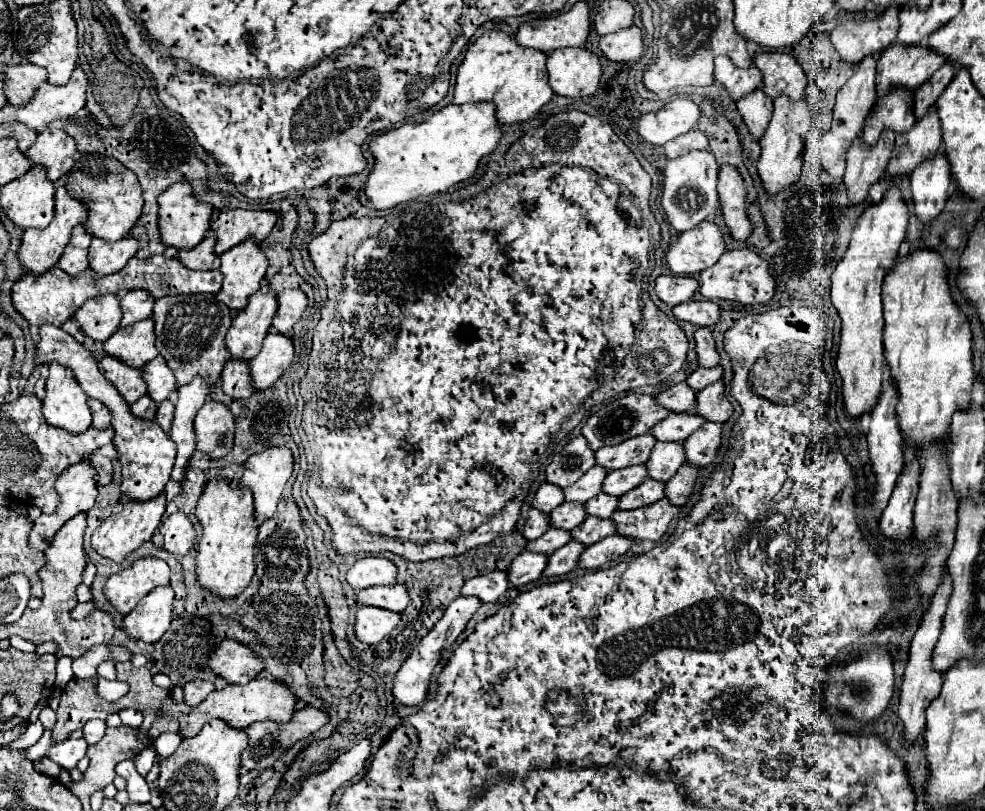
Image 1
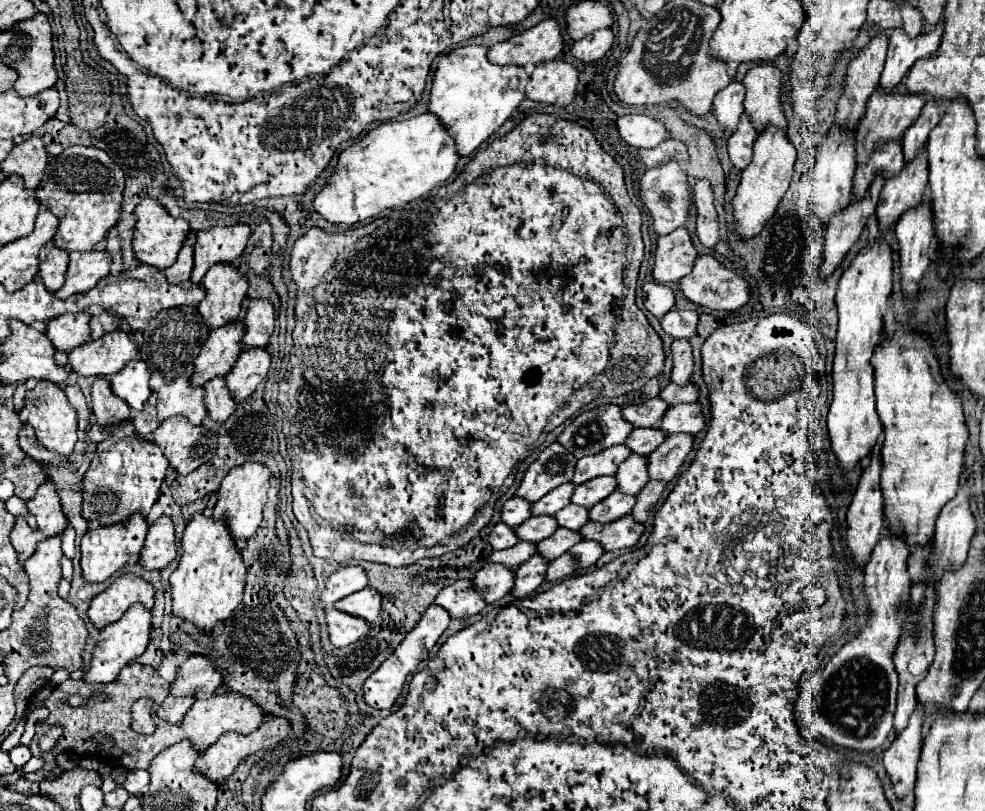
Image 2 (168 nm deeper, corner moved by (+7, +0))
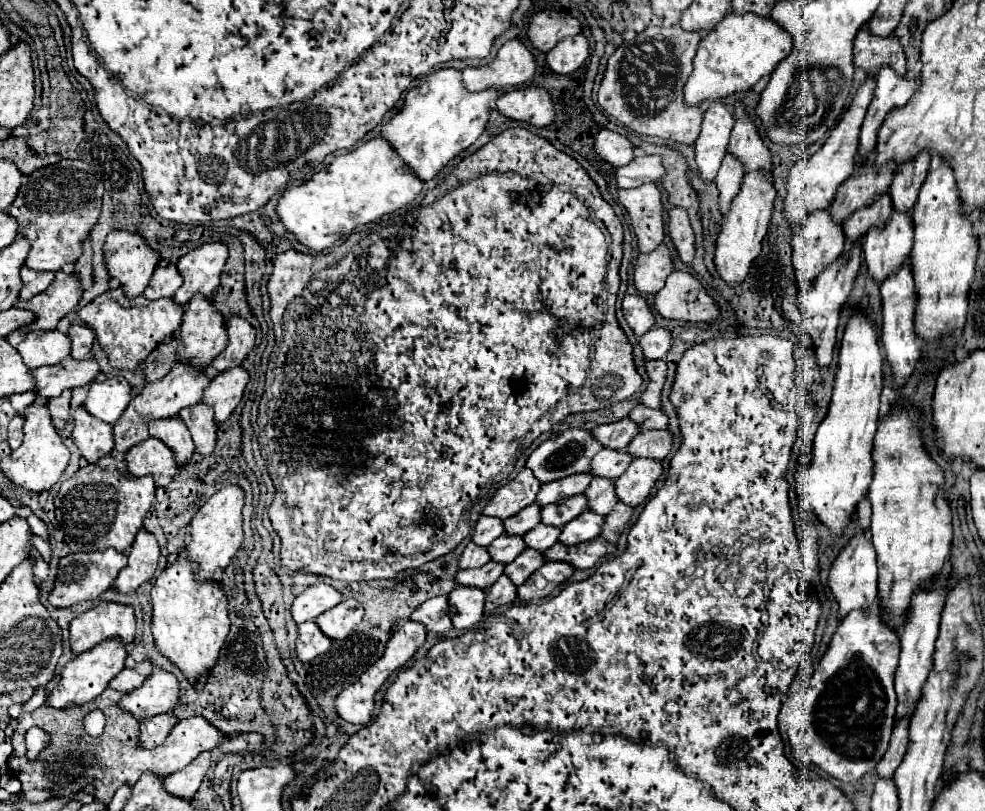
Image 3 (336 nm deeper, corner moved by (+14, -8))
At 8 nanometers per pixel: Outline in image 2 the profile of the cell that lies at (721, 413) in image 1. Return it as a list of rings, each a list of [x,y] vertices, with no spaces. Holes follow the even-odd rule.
[[[691,402],[691,404],[677,404],[677,406],[669,408],[665,418],[661,420],[659,428],[665,430],[667,434],[677,434],[677,432],[697,434],[697,432],[701,432],[705,428],[705,416],[701,412],[701,404]]]

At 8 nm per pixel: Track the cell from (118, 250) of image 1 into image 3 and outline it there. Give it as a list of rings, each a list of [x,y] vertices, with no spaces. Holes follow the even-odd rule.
[[[62,270],[56,272],[54,282],[34,296],[28,302],[16,300],[16,308],[24,308],[34,312],[34,322],[22,326],[20,330],[24,332],[38,332],[38,330],[54,330],[56,324],[76,308],[78,300],[82,296],[80,282],[76,280],[74,274],[64,274]]]

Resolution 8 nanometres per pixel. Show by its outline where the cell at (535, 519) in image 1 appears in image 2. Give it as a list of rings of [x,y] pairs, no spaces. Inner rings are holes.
[[[505,522],[495,524],[491,536],[489,536],[489,544],[493,546],[493,550],[503,550],[503,548],[511,548],[519,542],[519,536],[515,534],[515,528],[511,528]]]

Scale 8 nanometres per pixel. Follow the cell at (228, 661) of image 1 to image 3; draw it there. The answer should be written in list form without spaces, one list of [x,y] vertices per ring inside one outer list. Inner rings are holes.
[[[158,670],[152,672],[142,686],[124,694],[118,708],[130,712],[136,718],[152,718],[156,714],[166,714],[174,708],[180,688],[174,674]]]

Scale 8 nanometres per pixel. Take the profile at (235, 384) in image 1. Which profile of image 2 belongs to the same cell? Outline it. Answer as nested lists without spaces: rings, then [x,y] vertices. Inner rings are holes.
[[[215,376],[203,388],[205,388],[205,406],[207,406],[209,416],[217,422],[223,422],[237,408],[237,402],[229,394],[225,378]]]

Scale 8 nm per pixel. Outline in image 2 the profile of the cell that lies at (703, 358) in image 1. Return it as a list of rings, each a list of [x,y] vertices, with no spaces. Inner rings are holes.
[[[675,340],[671,346],[671,354],[673,354],[673,374],[671,380],[677,384],[685,384],[689,382],[691,374],[693,374],[693,350],[689,340]]]

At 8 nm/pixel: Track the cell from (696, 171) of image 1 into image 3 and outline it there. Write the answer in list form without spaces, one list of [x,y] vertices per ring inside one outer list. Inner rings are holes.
[[[650,182],[632,190],[618,190],[618,200],[628,210],[638,250],[652,252],[664,240],[660,190]]]

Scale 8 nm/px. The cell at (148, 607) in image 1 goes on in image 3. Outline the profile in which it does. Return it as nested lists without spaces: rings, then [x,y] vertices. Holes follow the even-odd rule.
[[[120,640],[102,642],[102,644],[98,644],[98,648],[92,648],[90,652],[84,652],[82,656],[72,658],[64,666],[58,686],[54,686],[48,692],[48,698],[44,704],[50,708],[56,708],[56,710],[66,710],[70,704],[82,706],[82,704],[94,700],[98,694],[102,694],[106,690],[108,682],[124,668],[124,660],[126,660],[126,648]]]

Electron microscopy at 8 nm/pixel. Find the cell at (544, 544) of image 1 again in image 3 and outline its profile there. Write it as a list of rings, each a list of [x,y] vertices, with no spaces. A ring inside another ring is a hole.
[[[488,562],[482,568],[474,568],[470,572],[458,572],[456,574],[456,584],[458,586],[470,586],[470,588],[486,590],[502,574],[502,568],[504,568],[504,564]]]

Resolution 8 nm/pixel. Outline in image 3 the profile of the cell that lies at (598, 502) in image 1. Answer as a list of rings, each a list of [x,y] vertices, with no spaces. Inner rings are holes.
[[[538,524],[530,532],[526,532],[526,536],[522,536],[522,540],[524,540],[526,548],[544,552],[546,548],[550,548],[558,542],[558,532],[560,532],[560,528],[546,528],[544,524]]]

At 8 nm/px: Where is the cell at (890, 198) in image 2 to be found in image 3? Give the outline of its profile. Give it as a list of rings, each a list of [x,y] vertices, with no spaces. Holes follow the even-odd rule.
[[[892,212],[886,228],[872,228],[862,244],[868,274],[880,286],[908,260],[914,240],[910,214]]]

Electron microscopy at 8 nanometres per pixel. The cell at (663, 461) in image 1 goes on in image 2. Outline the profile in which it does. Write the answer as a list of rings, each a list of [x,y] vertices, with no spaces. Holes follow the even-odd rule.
[[[631,454],[621,466],[617,476],[617,488],[625,494],[639,494],[645,484],[649,482],[649,470],[647,470],[647,456]]]

